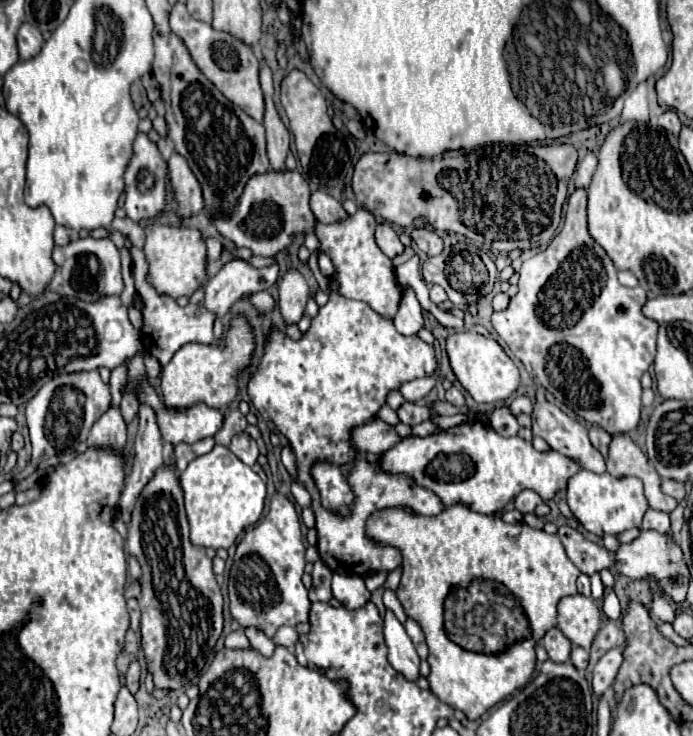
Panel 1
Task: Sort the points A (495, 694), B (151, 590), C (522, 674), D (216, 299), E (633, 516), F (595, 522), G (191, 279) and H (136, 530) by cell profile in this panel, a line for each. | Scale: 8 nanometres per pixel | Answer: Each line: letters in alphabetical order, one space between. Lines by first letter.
A C
B H
D
E F
G

